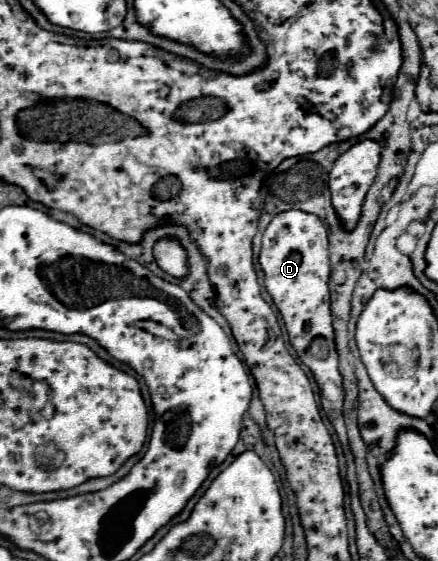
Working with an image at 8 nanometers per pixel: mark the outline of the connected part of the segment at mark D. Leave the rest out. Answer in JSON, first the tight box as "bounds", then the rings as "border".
{"bounds":[260,211,352,457],"border":[[[304,211],[278,213],[268,223],[262,235],[260,267],[266,275],[266,289],[286,323],[290,343],[296,349],[302,363],[308,365],[308,369],[312,371],[320,387],[320,404],[336,429],[336,435],[344,447],[346,457],[352,457],[348,449],[346,425],[342,417],[344,389],[342,389],[342,375],[338,369],[338,355],[334,345],[328,285],[330,261],[328,261],[326,229],[322,229],[322,221]]]}

